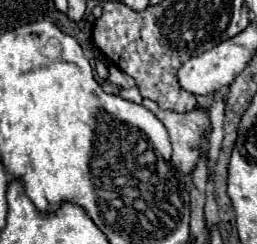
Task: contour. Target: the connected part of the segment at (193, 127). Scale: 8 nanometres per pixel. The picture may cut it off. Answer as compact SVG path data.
M194 108L192 112L176 114L156 114L156 118L166 126L170 140L172 140L172 164L184 172L190 174L196 166L196 162L202 158L202 138L206 136L210 128L208 112L204 108Z

